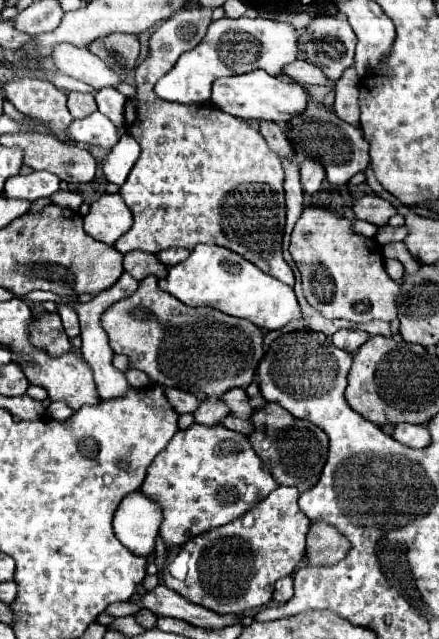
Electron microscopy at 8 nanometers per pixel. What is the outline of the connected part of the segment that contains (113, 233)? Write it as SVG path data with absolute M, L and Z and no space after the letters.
M103 194L85 216L85 232L99 242L115 244L133 226L133 216L121 194Z

